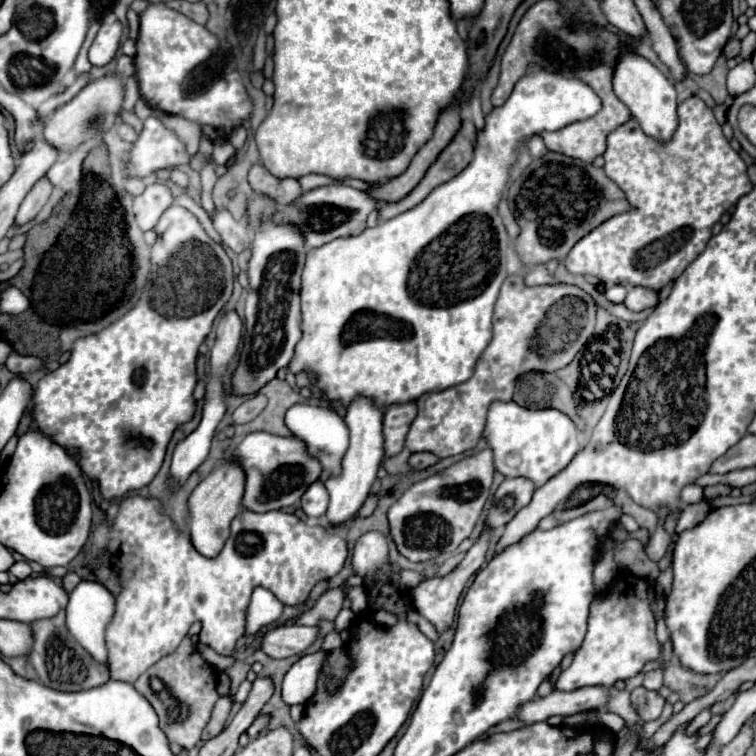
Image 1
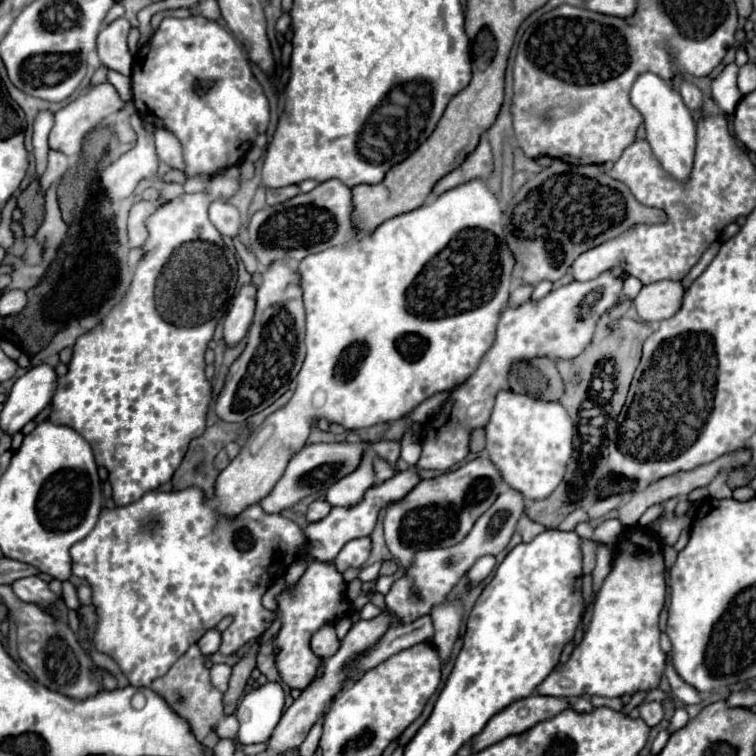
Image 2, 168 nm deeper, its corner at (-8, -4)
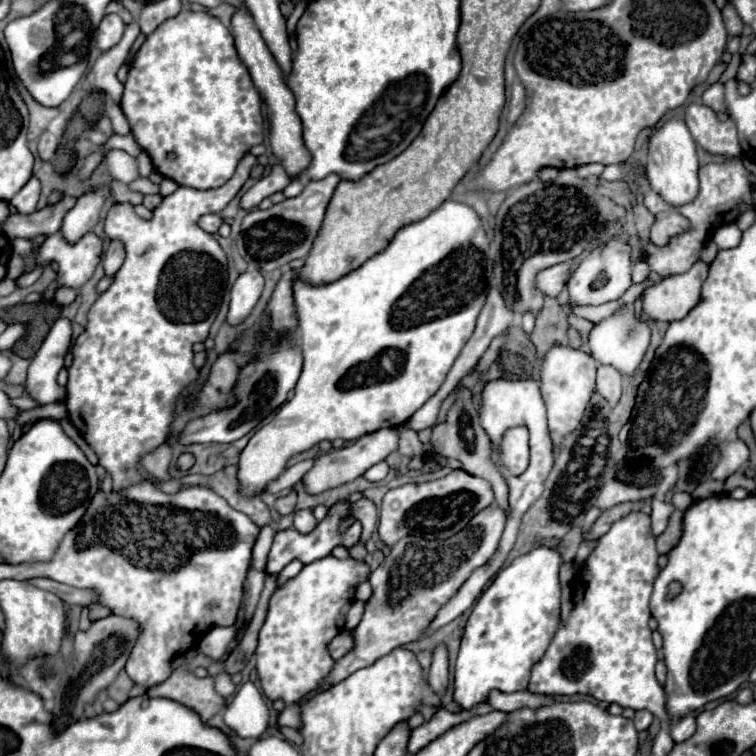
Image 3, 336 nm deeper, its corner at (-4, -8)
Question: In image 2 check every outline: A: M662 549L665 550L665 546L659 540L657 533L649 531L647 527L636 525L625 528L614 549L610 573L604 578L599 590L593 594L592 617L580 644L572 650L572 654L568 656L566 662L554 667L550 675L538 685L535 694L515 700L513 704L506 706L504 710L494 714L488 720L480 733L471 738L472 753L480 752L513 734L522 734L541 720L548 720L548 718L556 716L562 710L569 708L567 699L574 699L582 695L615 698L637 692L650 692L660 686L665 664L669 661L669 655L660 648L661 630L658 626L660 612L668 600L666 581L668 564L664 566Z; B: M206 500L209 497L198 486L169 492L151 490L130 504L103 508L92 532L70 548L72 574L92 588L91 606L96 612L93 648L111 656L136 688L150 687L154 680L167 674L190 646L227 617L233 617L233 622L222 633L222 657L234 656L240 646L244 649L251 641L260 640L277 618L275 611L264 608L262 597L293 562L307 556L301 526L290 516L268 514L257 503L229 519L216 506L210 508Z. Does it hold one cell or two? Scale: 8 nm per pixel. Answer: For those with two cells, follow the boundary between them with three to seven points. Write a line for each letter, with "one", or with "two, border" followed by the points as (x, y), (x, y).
A: two, border (535, 694), (551, 695), (566, 699)
B: one

